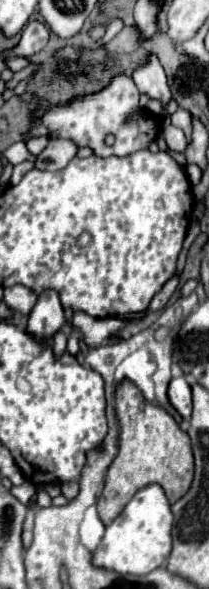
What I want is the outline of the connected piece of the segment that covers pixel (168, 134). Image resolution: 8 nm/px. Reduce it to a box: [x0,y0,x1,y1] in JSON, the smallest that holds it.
[163,125,187,153]

